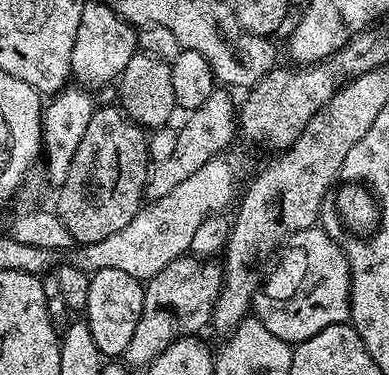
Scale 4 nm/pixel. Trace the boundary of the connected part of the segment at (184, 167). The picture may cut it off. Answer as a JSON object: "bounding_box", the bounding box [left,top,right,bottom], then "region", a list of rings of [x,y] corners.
{"bounding_box":[145,87,239,201],"region":[[[221,87],[214,88],[207,103],[203,103],[203,107],[192,110],[186,116],[189,118],[186,119],[185,126],[177,129],[175,151],[171,151],[171,155],[167,155],[167,159],[156,162],[155,168],[150,172],[149,179],[145,183],[145,197],[149,201],[163,199],[163,195],[167,195],[172,189],[179,187],[179,183],[183,183],[183,179],[195,175],[195,171],[199,171],[199,167],[203,167],[203,163],[226,152],[225,148],[233,141],[233,132],[235,135],[239,129],[239,109],[235,101],[233,105],[233,97],[229,93],[232,92]]]}

